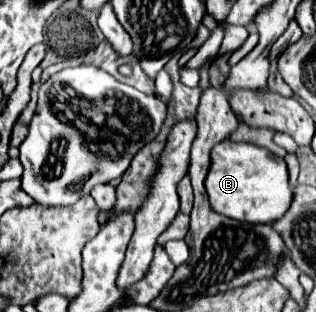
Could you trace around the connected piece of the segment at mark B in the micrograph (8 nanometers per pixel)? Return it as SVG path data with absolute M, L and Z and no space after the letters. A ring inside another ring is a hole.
M224 141L212 149L212 165L206 177L210 207L234 221L264 223L278 221L294 199L294 189L288 181L288 167L282 157L272 155L264 147L248 143Z

